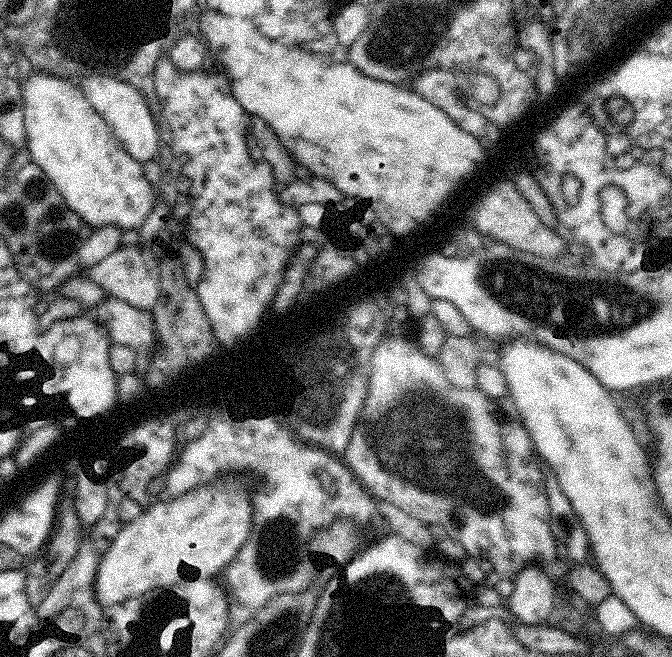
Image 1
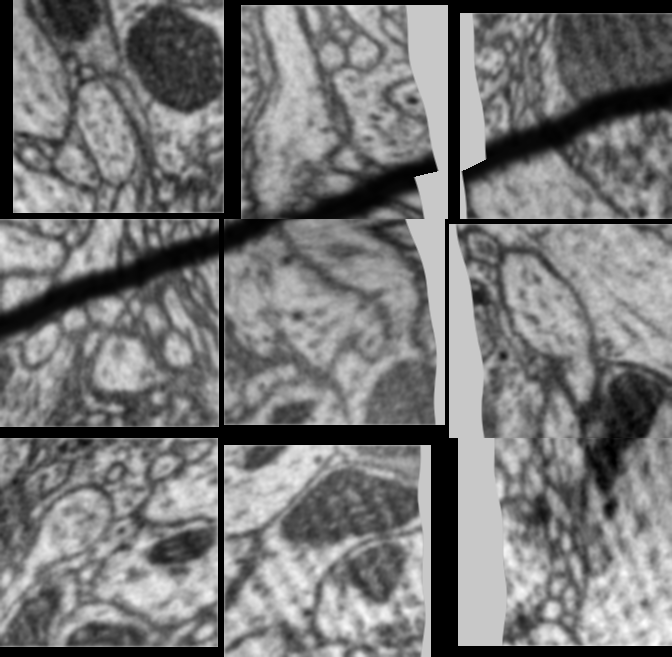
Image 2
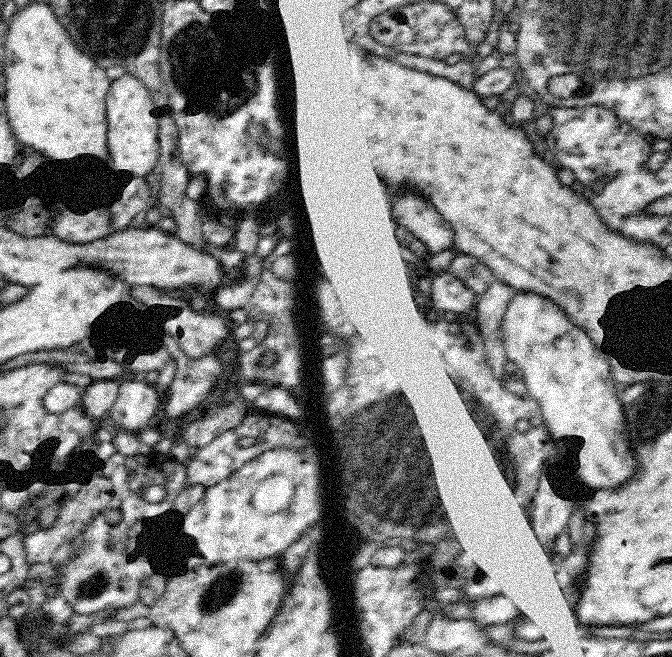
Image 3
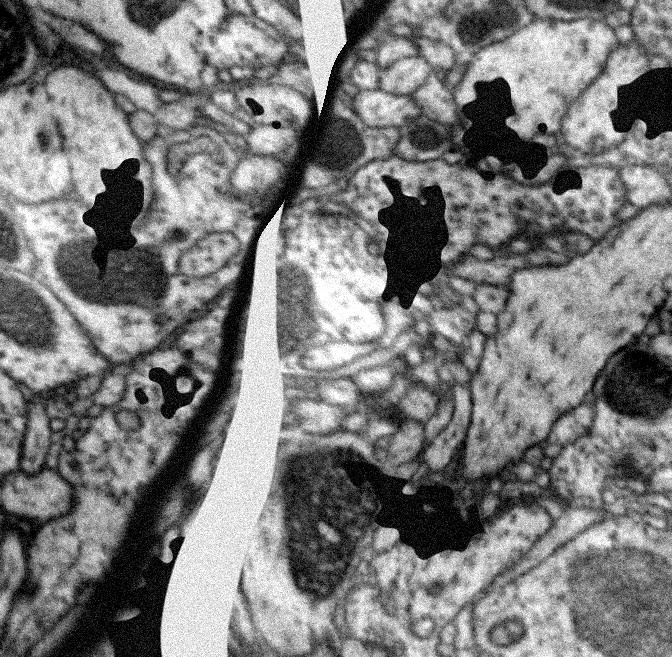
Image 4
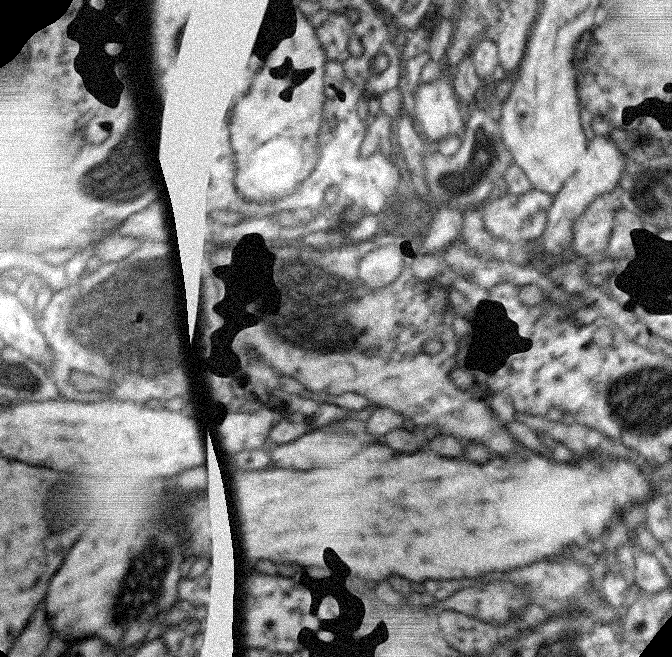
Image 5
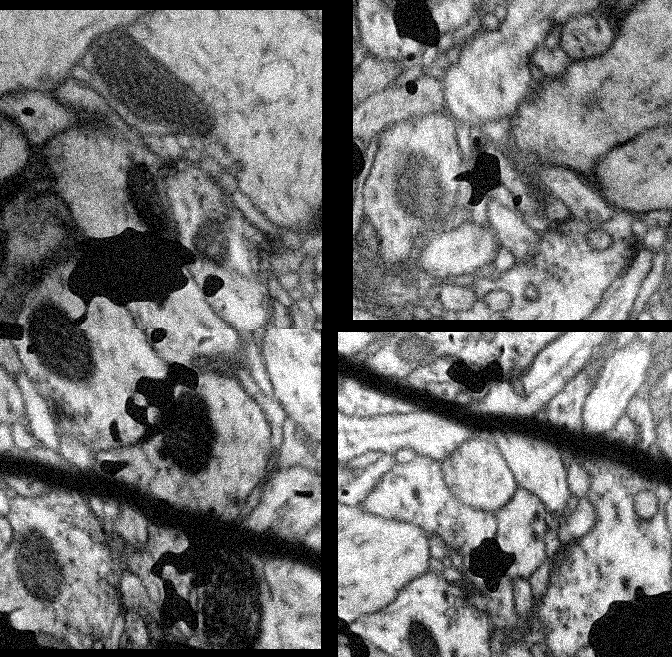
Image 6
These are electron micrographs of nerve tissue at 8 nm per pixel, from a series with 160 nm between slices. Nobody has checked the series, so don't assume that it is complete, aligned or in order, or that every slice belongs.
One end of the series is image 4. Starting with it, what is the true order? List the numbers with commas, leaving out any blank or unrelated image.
4, 1, 5, 3, 2, 6

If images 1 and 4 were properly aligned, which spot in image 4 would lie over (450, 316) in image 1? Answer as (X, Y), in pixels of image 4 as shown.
(323, 440)

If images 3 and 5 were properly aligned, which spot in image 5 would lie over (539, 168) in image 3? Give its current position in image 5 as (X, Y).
(293, 568)

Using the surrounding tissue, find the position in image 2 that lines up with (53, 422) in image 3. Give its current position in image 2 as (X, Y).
(17, 390)

